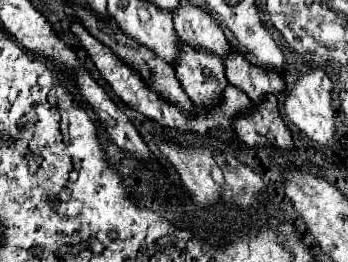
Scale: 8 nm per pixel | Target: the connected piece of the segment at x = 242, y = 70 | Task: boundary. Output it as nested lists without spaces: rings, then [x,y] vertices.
[[[234,49],[230,51],[230,55],[226,55],[226,59],[222,59],[222,63],[226,79],[234,87],[244,91],[252,99],[252,103],[258,103],[258,99],[262,99],[262,95],[266,93],[278,93],[284,89],[284,81],[278,73],[264,71],[262,67],[252,65]]]

